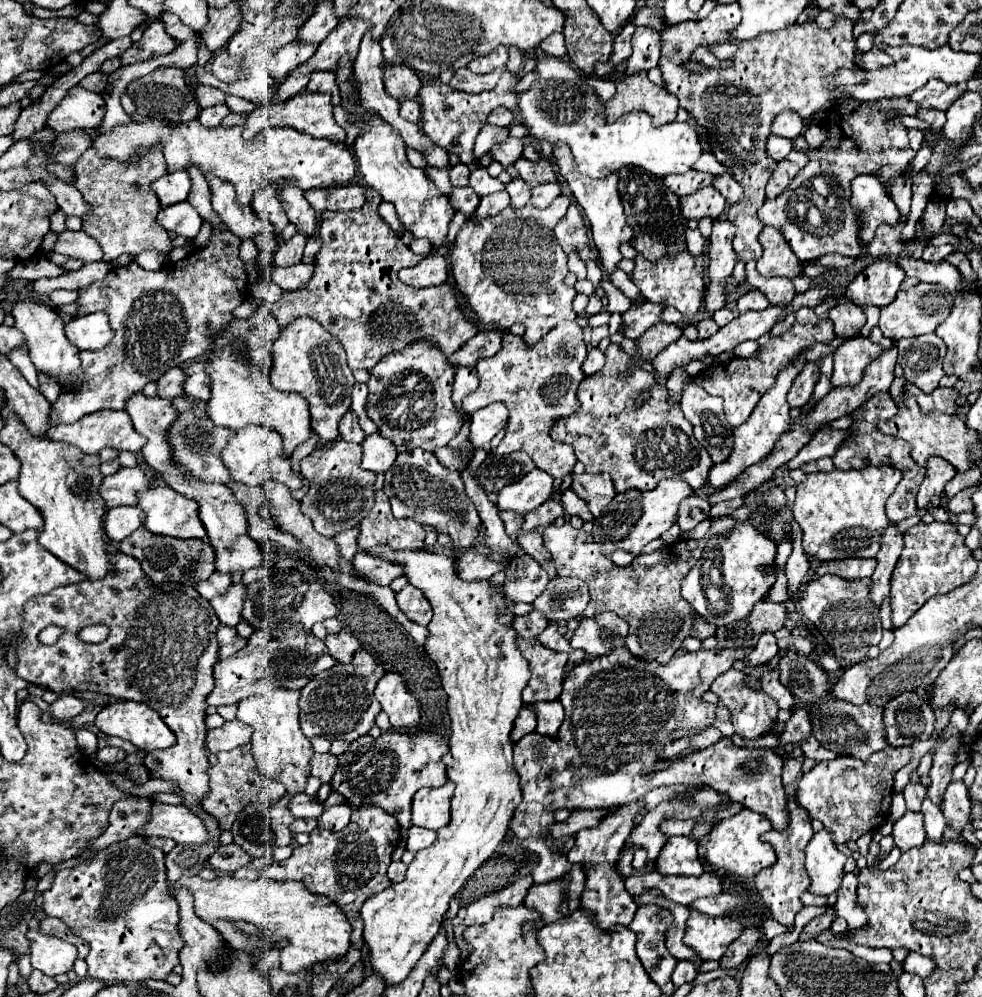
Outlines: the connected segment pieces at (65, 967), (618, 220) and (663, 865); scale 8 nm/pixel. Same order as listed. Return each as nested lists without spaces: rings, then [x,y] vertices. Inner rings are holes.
[[[32,918],[28,941],[30,941],[30,961],[32,967],[42,971],[48,977],[56,977],[60,973],[68,973],[76,961],[76,947],[58,939],[42,935],[39,920]]]
[[[562,145],[562,147],[556,147],[554,151],[554,157],[558,161],[558,167],[560,167],[560,175],[562,179],[568,183],[576,203],[584,209],[584,215],[586,219],[590,221],[590,229],[592,229],[592,239],[594,239],[594,245],[600,253],[600,263],[602,263],[602,269],[606,271],[606,275],[612,275],[616,269],[618,269],[618,261],[622,259],[620,255],[620,245],[622,243],[630,243],[634,239],[634,231],[626,225],[626,217],[624,217],[624,207],[622,207],[622,201],[620,201],[620,195],[618,195],[618,177],[612,175],[608,179],[590,179],[590,177],[582,177],[576,169],[576,163],[574,163],[574,157],[572,153]]]
[[[670,837],[668,845],[660,851],[656,867],[662,875],[694,875],[698,877],[704,869],[698,861],[696,841],[690,837]]]

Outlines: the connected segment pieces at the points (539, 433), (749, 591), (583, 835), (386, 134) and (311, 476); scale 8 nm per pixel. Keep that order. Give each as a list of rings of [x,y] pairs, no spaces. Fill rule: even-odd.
[[[564,321],[554,327],[536,345],[526,345],[522,337],[504,335],[502,351],[490,359],[480,359],[476,369],[480,375],[480,387],[462,401],[466,413],[474,413],[494,401],[502,401],[508,411],[508,429],[502,443],[490,451],[490,455],[504,455],[516,449],[526,451],[538,469],[546,471],[554,479],[564,479],[576,465],[576,455],[570,445],[552,441],[550,427],[556,417],[572,415],[578,409],[576,389],[584,381],[582,363],[586,359],[584,331],[576,321]]]
[[[736,523],[730,535],[708,539],[704,553],[700,557],[702,563],[696,563],[682,581],[682,597],[692,605],[692,609],[700,617],[706,617],[706,621],[714,627],[726,627],[734,621],[746,619],[748,613],[752,613],[752,605],[762,601],[764,593],[768,593],[776,581],[776,577],[764,575],[758,569],[772,565],[774,557],[776,543],[772,543],[770,537],[756,531],[756,527],[752,527],[750,523]],[[712,581],[722,581],[722,603],[726,603],[728,607],[720,607],[720,603],[716,607],[710,605],[706,589],[712,585]]]
[[[636,801],[636,803],[630,803],[622,809],[618,809],[612,815],[608,815],[598,827],[580,831],[576,835],[576,845],[568,853],[568,861],[584,865],[584,873],[586,873],[584,891],[580,895],[580,907],[586,909],[590,917],[594,917],[594,923],[602,931],[614,931],[616,925],[628,927],[638,909],[636,901],[632,901],[632,897],[628,897],[628,891],[624,889],[624,877],[620,877],[620,873],[616,873],[618,853],[624,847],[628,833],[632,831],[632,821],[638,811],[640,811],[640,803]]]
[[[362,109],[366,115],[364,119],[372,125],[372,129],[364,135],[360,135],[354,143],[354,155],[358,161],[358,171],[362,173],[364,181],[380,191],[382,199],[392,203],[396,207],[396,215],[400,219],[400,223],[404,225],[406,231],[410,231],[410,235],[414,239],[428,239],[432,249],[440,249],[442,245],[446,245],[446,233],[448,233],[448,223],[454,217],[454,209],[448,201],[448,197],[444,197],[432,181],[426,179],[422,169],[416,169],[414,165],[410,165],[406,151],[404,151],[404,141],[402,137],[396,133],[396,129],[392,129],[392,125],[388,125],[380,115]]]
[[[336,439],[330,449],[312,451],[302,459],[300,473],[310,481],[308,493],[302,499],[302,513],[308,515],[314,523],[314,529],[324,537],[334,537],[344,529],[360,525],[374,505],[374,481],[376,473],[360,469],[362,449],[356,443]]]

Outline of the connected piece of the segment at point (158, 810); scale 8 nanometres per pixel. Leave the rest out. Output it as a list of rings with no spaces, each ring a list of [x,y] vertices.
[[[154,803],[148,823],[136,829],[142,837],[170,837],[180,845],[202,845],[208,841],[208,831],[200,817],[184,805]]]

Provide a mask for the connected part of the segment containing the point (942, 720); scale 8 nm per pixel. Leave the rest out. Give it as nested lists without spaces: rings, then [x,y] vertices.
[[[948,705],[948,709],[934,709],[934,715],[936,715],[936,729],[934,729],[934,735],[940,733],[940,731],[944,729],[944,725],[948,725],[950,715],[952,715],[954,709],[956,709],[956,705]]]

